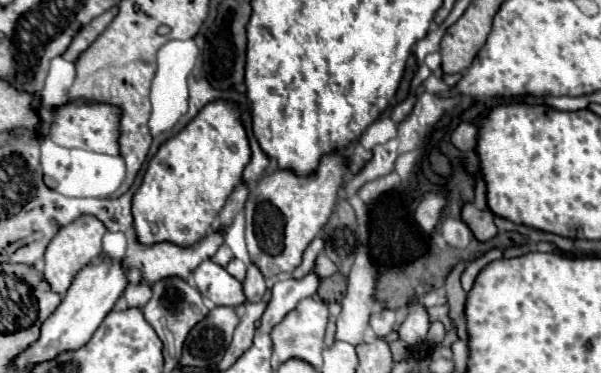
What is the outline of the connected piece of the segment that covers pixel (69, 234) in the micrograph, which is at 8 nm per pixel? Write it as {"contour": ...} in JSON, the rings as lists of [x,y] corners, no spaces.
{"contour":[[[79,217],[77,221],[63,227],[53,237],[53,241],[49,243],[49,247],[45,251],[45,271],[43,271],[43,279],[47,281],[47,285],[53,293],[65,295],[65,291],[69,289],[77,271],[83,269],[85,265],[93,263],[97,257],[101,257],[101,239],[103,239],[105,231],[107,229],[103,229],[103,223],[95,221],[95,217]]]}

